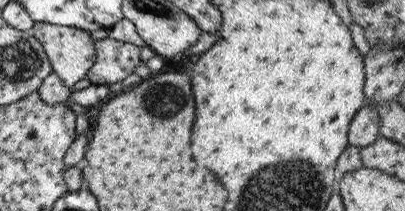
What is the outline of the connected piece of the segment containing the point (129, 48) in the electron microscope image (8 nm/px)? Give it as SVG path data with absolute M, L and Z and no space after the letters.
M108 38L93 42L95 60L87 71L86 78L91 84L111 84L125 79L134 72L140 62L139 48L130 43Z

